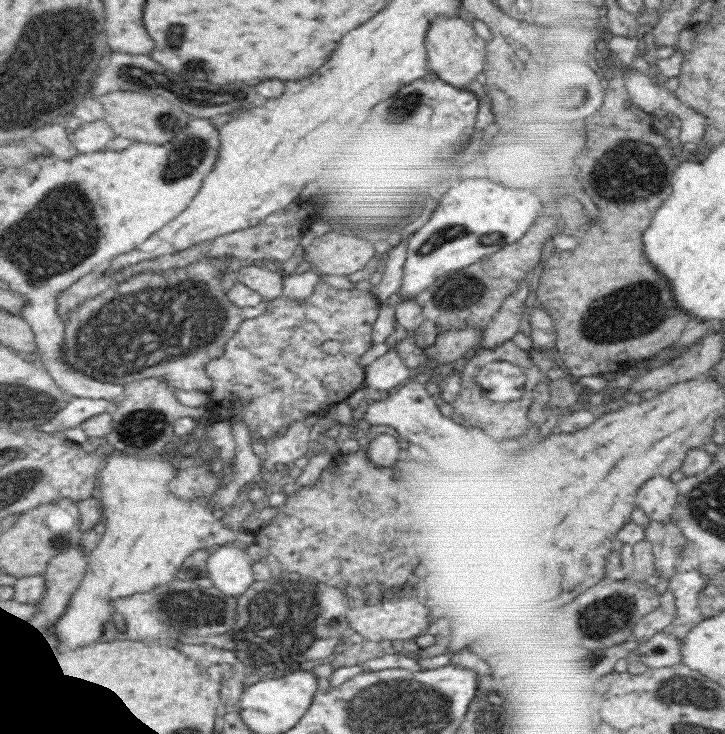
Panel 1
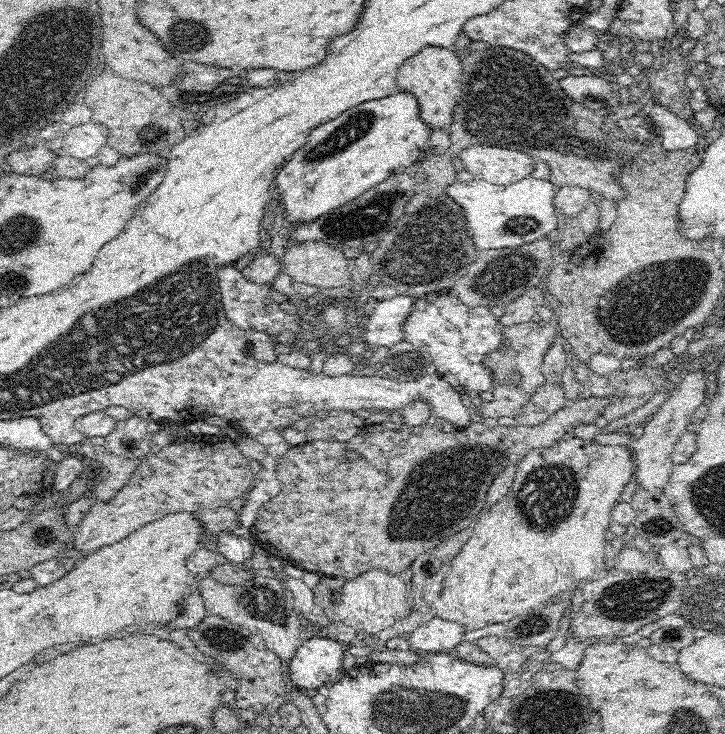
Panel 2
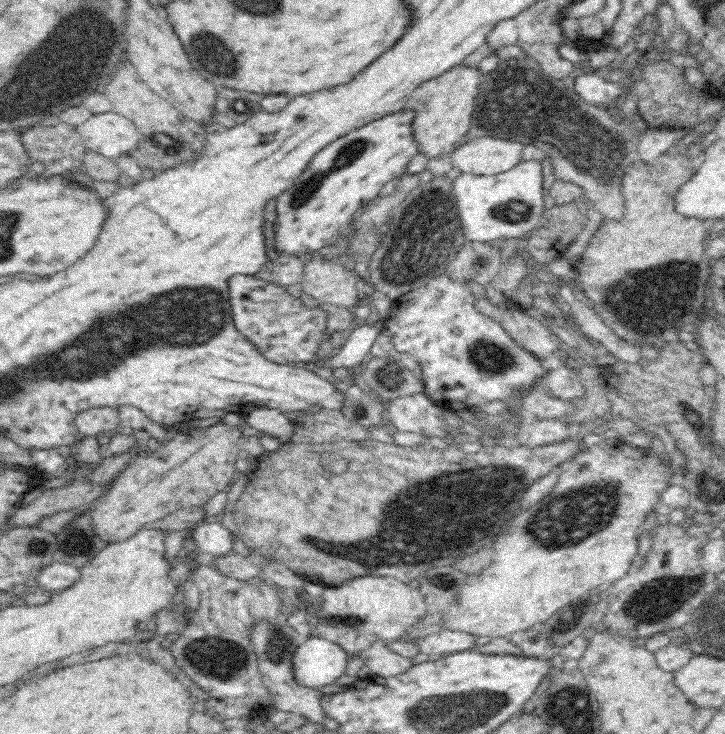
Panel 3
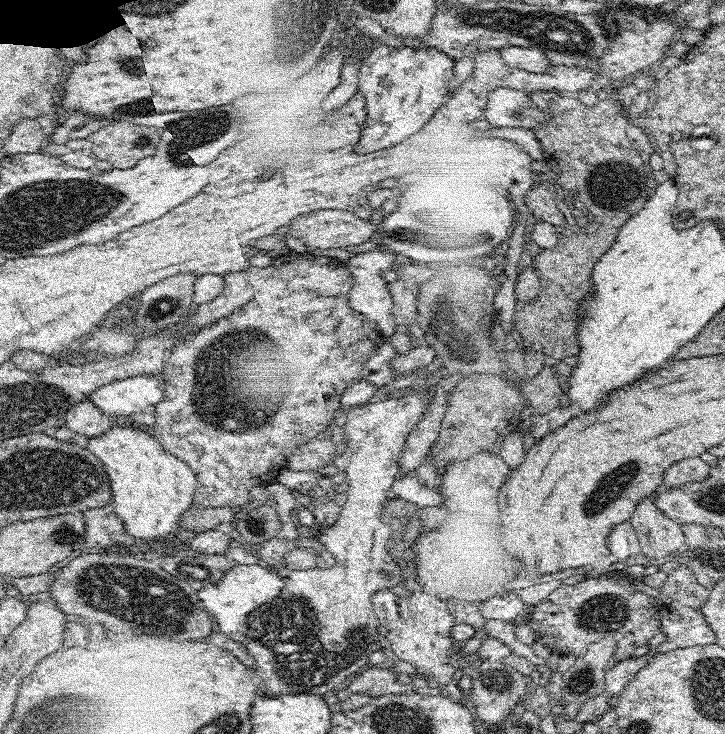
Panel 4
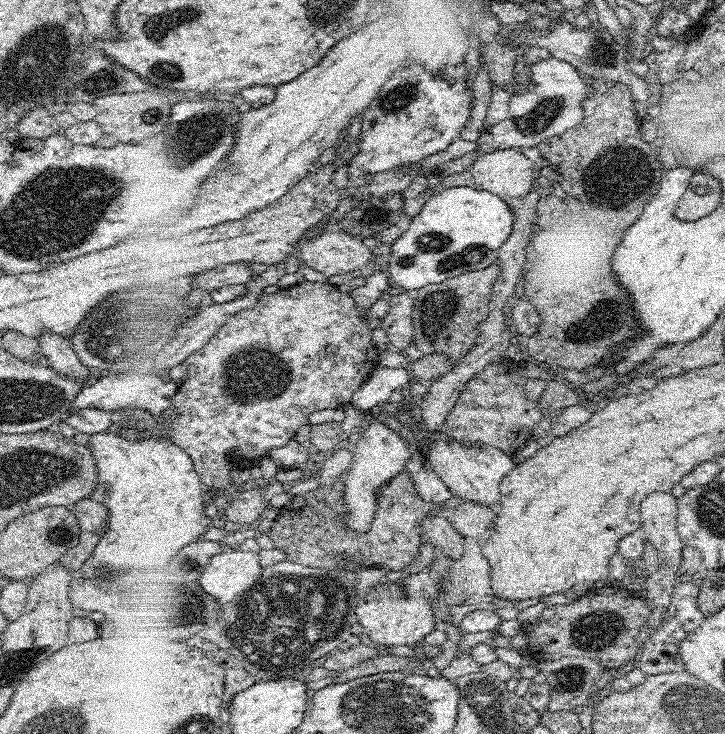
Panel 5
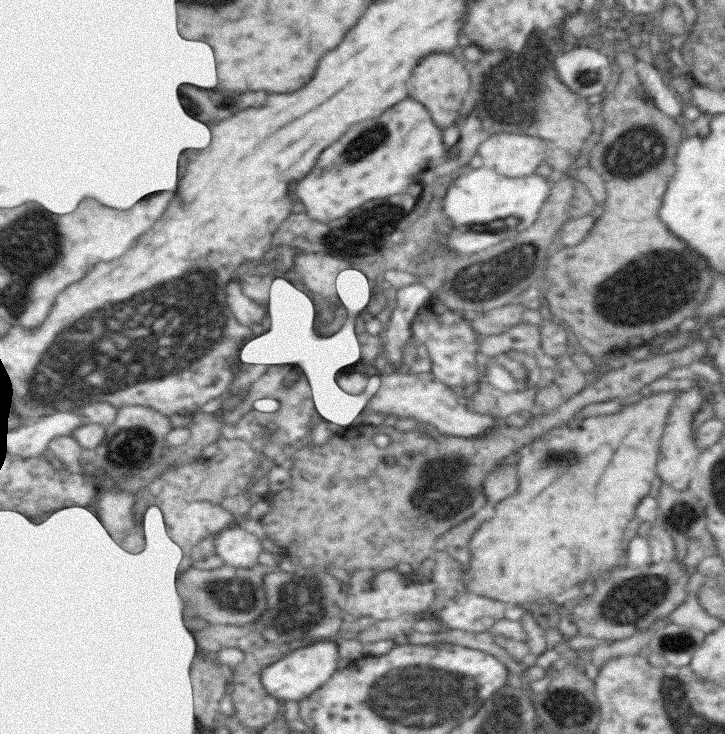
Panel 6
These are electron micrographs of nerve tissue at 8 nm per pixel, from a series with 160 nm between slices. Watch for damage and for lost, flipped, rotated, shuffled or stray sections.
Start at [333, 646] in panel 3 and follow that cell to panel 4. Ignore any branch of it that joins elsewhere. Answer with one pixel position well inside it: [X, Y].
[287, 726]

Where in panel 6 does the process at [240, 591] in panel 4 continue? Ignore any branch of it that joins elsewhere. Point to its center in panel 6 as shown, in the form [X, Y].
[236, 548]

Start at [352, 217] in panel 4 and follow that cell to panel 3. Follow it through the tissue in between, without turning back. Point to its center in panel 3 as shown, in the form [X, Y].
[327, 283]

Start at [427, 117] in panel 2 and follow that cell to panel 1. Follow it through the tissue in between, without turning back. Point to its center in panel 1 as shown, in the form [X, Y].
[456, 54]

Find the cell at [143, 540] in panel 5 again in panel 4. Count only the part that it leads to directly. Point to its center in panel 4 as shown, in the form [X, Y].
[150, 487]

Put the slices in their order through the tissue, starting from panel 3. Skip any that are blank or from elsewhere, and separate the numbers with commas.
3, 2, 6, 1, 5, 4

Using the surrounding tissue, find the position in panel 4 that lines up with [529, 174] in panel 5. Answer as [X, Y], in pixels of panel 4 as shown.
[524, 163]

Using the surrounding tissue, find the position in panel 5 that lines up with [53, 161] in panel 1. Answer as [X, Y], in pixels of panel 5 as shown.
[46, 156]

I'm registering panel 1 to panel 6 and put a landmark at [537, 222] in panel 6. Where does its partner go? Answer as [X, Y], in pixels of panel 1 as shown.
[537, 230]

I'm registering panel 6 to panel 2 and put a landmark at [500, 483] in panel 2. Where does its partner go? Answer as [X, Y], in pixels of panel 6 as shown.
[511, 474]

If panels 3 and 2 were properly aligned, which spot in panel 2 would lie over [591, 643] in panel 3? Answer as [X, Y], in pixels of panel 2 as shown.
[579, 637]

